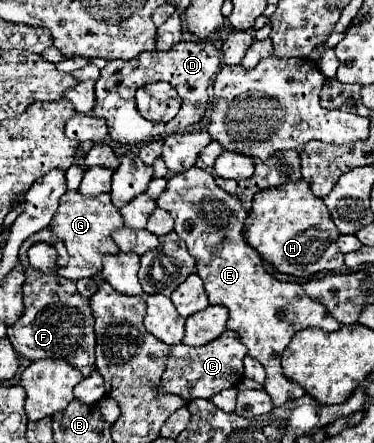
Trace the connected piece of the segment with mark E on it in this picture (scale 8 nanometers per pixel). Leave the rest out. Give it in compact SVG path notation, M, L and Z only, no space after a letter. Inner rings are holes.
M192 167L186 173L172 175L168 179L168 185L164 189L164 193L156 199L156 204L162 209L166 209L172 219L174 219L174 231L184 239L188 253L196 259L196 273L202 277L206 291L208 291L208 299L212 305L224 305L228 309L228 329L240 333L242 343L248 347L248 355L258 359L262 363L262 367L266 369L268 377L264 383L264 391L270 395L274 407L284 405L290 399L298 399L300 395L300 387L294 385L290 379L286 379L282 375L282 367L280 367L280 355L286 349L286 345L290 343L290 337L300 331L300 329L308 329L308 327L320 327L324 331L336 331L340 329L340 323L324 309L324 305L320 305L318 301L312 301L302 285L298 283L284 283L274 279L262 265L262 257L256 253L256 249L252 249L246 239L244 239L244 219L248 217L248 213L242 209L242 203L232 197L230 193L226 193L224 189L220 189L214 181L214 177L200 167ZM206 221L222 221L222 227L216 225L208 225Z

